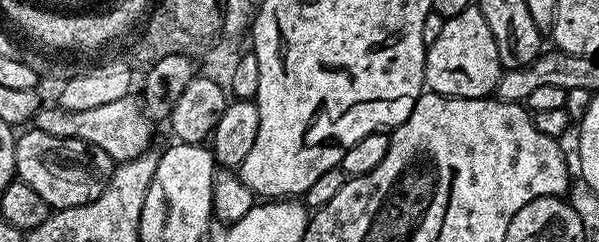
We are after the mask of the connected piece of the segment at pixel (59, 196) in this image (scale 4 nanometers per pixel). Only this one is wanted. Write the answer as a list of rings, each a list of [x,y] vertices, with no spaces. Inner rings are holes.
[[[35,130],[23,132],[16,138],[16,176],[24,180],[30,190],[42,194],[49,209],[82,206],[86,202],[94,202],[102,190],[106,190],[108,179],[114,171],[114,162],[102,150],[98,150],[98,146]]]

